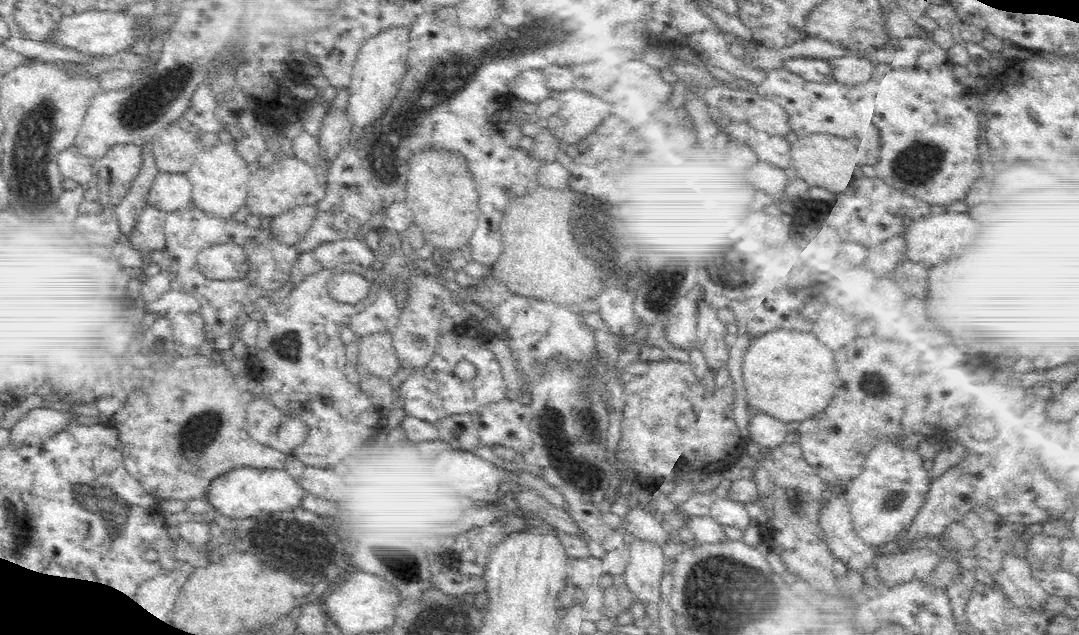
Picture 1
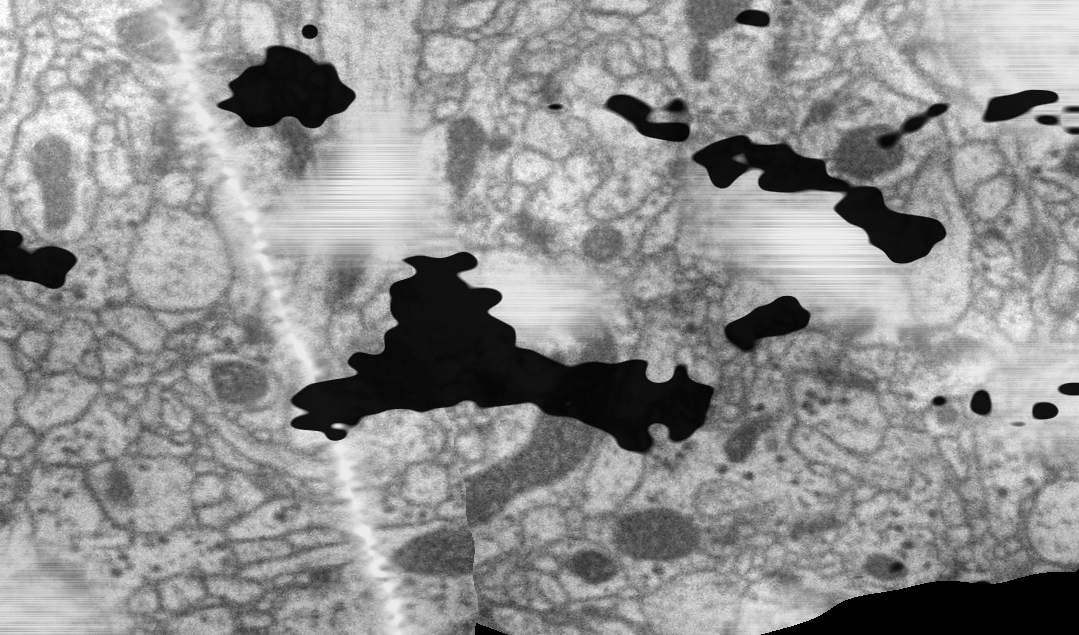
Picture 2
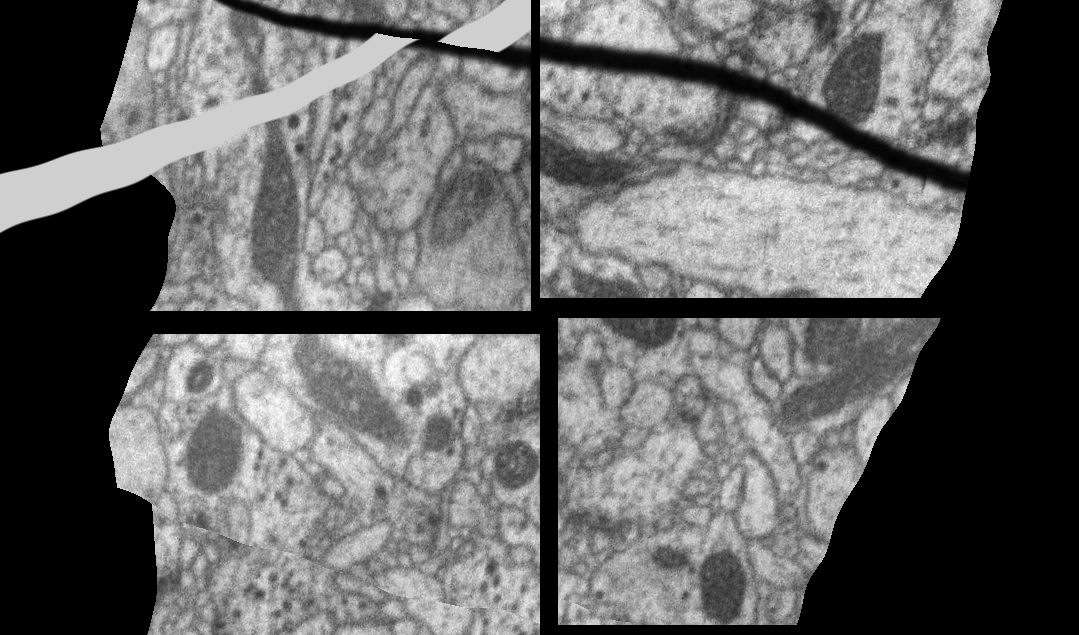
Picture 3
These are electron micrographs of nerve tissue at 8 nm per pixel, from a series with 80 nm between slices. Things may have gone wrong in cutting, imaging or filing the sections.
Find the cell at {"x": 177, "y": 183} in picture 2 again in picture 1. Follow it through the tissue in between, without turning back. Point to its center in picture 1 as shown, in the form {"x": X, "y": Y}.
{"x": 767, "y": 431}

